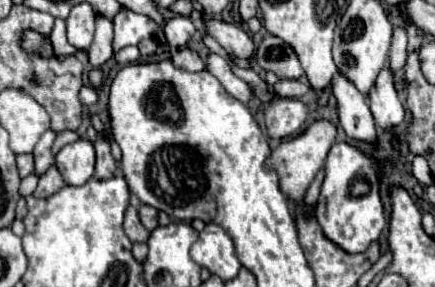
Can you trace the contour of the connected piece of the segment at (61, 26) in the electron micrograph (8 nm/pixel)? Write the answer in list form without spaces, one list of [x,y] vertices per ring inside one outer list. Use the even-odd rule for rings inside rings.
[[[55,20],[55,26],[53,26],[53,32],[51,32],[49,40],[51,40],[55,56],[69,56],[69,54],[79,52],[77,48],[69,46],[69,42],[65,38],[65,20]]]

